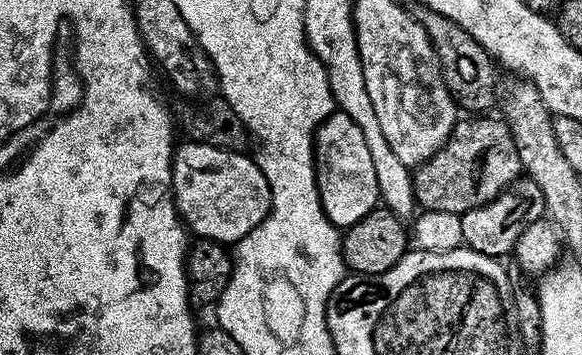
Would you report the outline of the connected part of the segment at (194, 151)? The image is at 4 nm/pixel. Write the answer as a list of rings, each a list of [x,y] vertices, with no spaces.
[[[183,141],[172,157],[172,196],[185,227],[199,239],[235,245],[268,216],[272,191],[255,159],[244,152],[214,147],[205,141]]]

